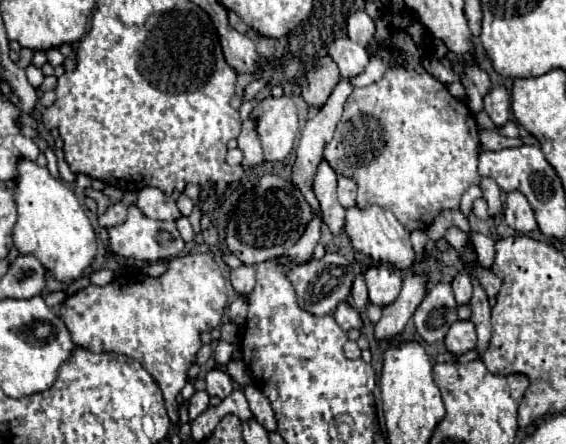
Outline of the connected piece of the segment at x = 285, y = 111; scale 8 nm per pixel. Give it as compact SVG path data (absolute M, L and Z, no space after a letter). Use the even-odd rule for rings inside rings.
M283 94L281 98L267 96L251 110L249 118L255 122L255 130L261 140L265 160L267 162L285 160L293 150L299 132L297 108L291 96L287 94Z

